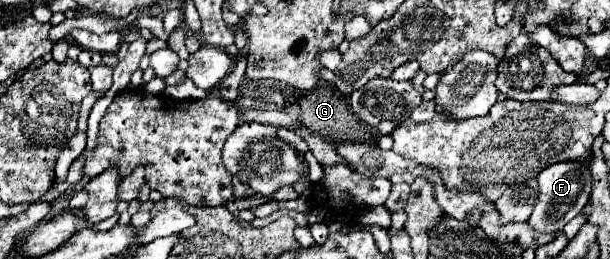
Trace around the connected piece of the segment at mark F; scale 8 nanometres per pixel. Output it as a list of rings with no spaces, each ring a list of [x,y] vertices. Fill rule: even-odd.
[[[564,161],[562,165],[550,165],[538,175],[538,203],[528,219],[528,225],[540,233],[556,233],[570,219],[574,219],[586,205],[592,191],[590,169],[580,161]]]

